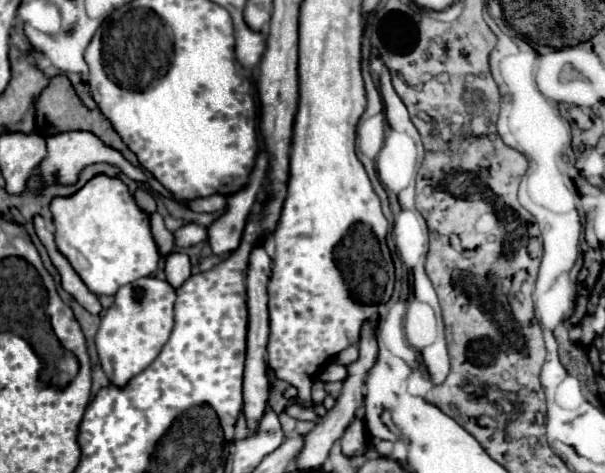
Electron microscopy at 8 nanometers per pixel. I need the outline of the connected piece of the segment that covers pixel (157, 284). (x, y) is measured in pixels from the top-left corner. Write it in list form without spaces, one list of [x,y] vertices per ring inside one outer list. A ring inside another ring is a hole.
[[[139,278],[117,290],[115,302],[105,310],[95,336],[99,362],[111,386],[127,386],[135,374],[151,366],[173,330],[173,304],[175,288],[159,278]]]

